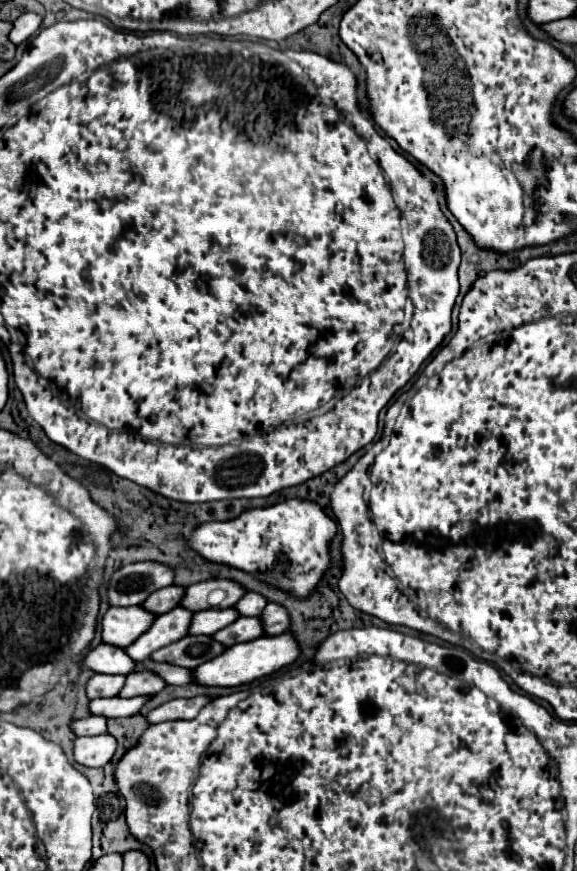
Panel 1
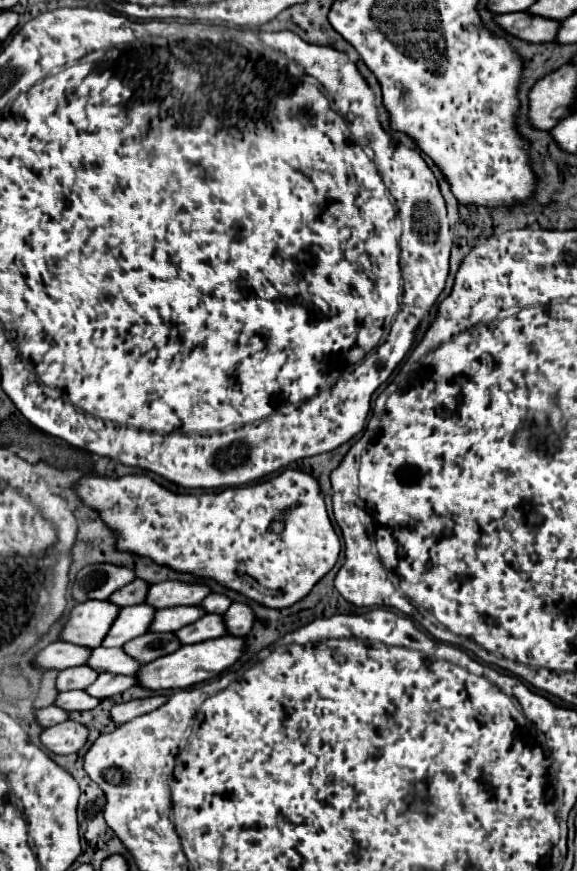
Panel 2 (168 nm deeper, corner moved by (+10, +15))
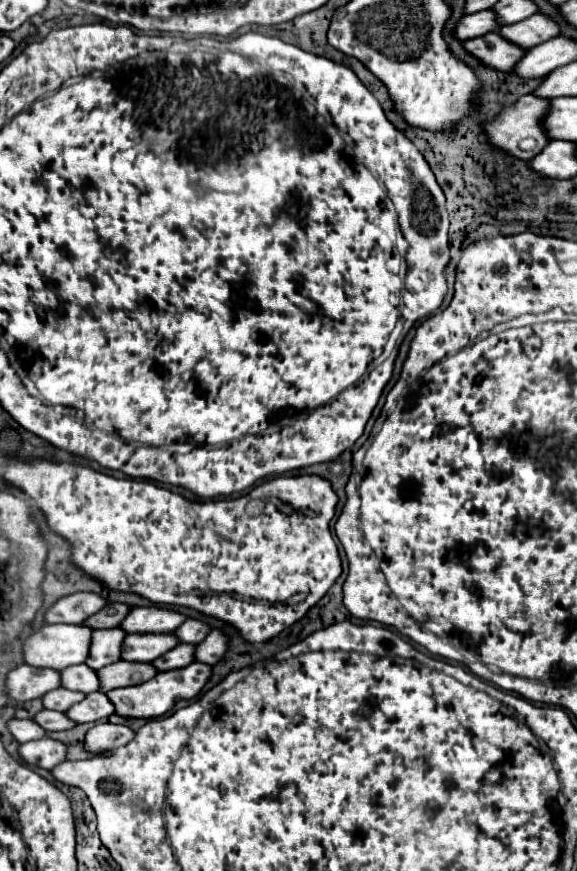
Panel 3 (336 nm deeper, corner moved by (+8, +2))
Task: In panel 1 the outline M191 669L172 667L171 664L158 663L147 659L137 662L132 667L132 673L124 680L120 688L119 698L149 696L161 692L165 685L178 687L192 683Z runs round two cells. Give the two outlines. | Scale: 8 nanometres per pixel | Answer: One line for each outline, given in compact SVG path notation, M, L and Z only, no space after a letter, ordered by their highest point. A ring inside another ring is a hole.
M147 659L137 662L132 667L132 673L152 673L164 680L165 685L178 687L192 683L191 669L172 667L171 664L158 663Z
M130 673L124 680L123 688L120 688L119 698L130 699L133 697L149 696L161 692L165 688L163 679L159 676L152 675L152 673Z

